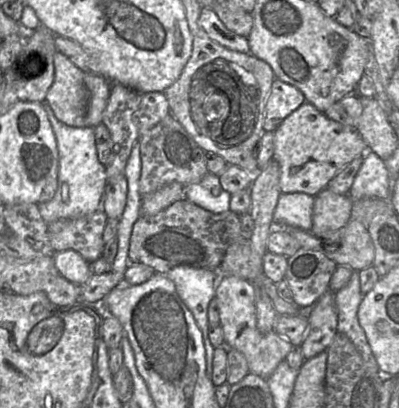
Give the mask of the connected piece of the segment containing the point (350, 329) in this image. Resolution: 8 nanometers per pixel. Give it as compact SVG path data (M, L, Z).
M354 271L347 285L335 292L338 315L337 332L345 334L360 352L370 370L378 373L379 367L358 321L357 313L362 298L359 273Z

